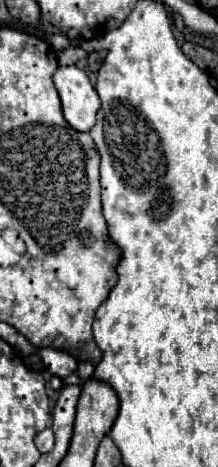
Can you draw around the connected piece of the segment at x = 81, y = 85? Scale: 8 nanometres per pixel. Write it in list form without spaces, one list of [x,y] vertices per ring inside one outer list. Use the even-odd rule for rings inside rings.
[[[60,66],[54,74],[54,84],[62,98],[66,122],[78,132],[90,132],[96,124],[100,98],[88,74],[76,66]]]

